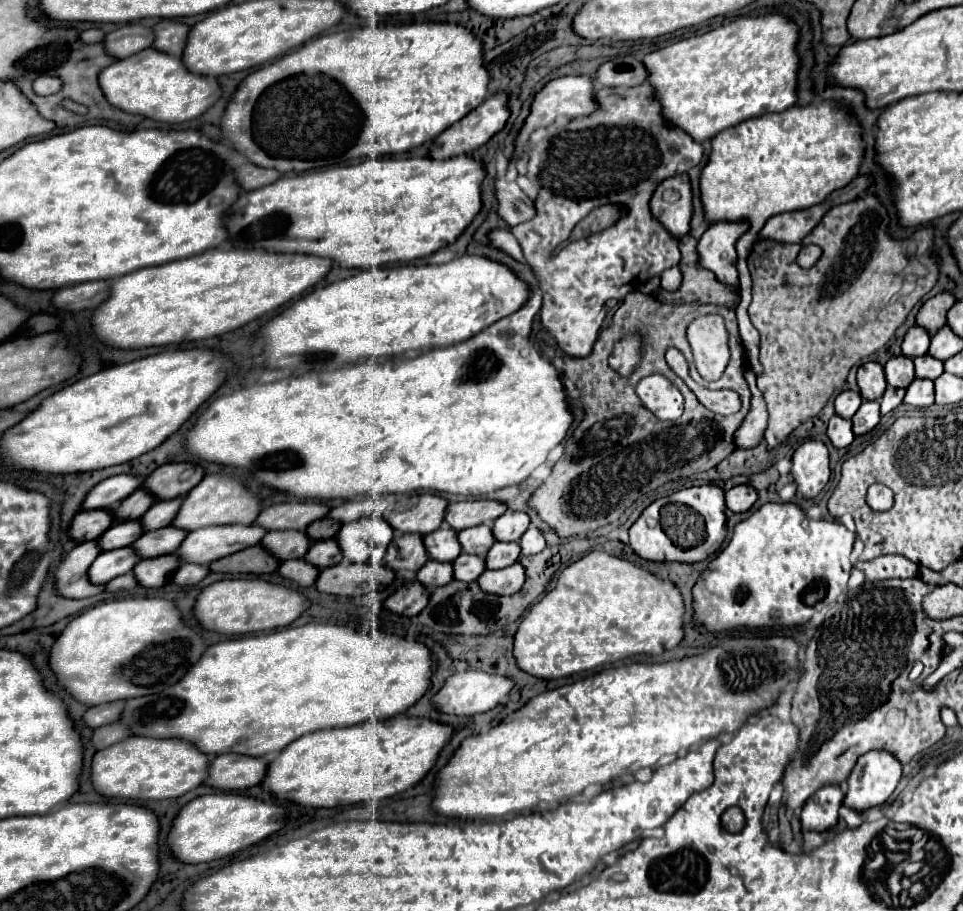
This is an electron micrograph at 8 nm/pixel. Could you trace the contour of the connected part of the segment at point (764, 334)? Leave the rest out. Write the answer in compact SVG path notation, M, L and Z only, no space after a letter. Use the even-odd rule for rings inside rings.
M865 195L861 199L855 199L855 201L849 201L849 203L843 203L843 205L837 205L837 207L831 207L819 221L819 225L815 225L815 229L801 241L803 245L809 245L809 243L815 243L823 249L823 255L821 259L811 267L811 269L801 269L797 263L795 263L795 257L801 249L801 243L795 243L795 245L779 245L777 241L767 241L767 239L759 239L755 241L759 243L757 249L751 251L749 255L749 271L751 271L752 279L752 302L748 308L748 315L751 319L755 329L759 331L761 335L761 355L759 355L759 363L763 367L763 373L759 375L759 391L763 393L763 399L767 401L767 409L769 409L769 421L773 421L773 435L769 435L769 449L773 449L775 445L779 445L797 425L805 423L809 417L815 417L823 407L825 403L829 401L829 397L839 391L843 385L845 385L845 379L851 371L851 367L861 361L863 357L875 353L877 349L881 349L895 333L895 329L907 319L909 311L915 307L915 303L925 295L929 293L937 279L939 279L939 269L941 269L941 263L939 263L939 257L935 255L933 251L933 243L935 243L935 227L919 227L911 237L907 239L895 239L889 235L889 213L885 211L883 203L879 201L877 195Z

